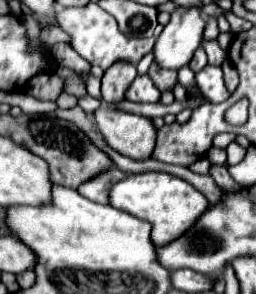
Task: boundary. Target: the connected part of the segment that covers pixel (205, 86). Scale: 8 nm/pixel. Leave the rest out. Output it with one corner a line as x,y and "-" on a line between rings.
207,65
197,73
197,85
209,103
223,103
223,99
231,95
223,83
223,71
213,65

